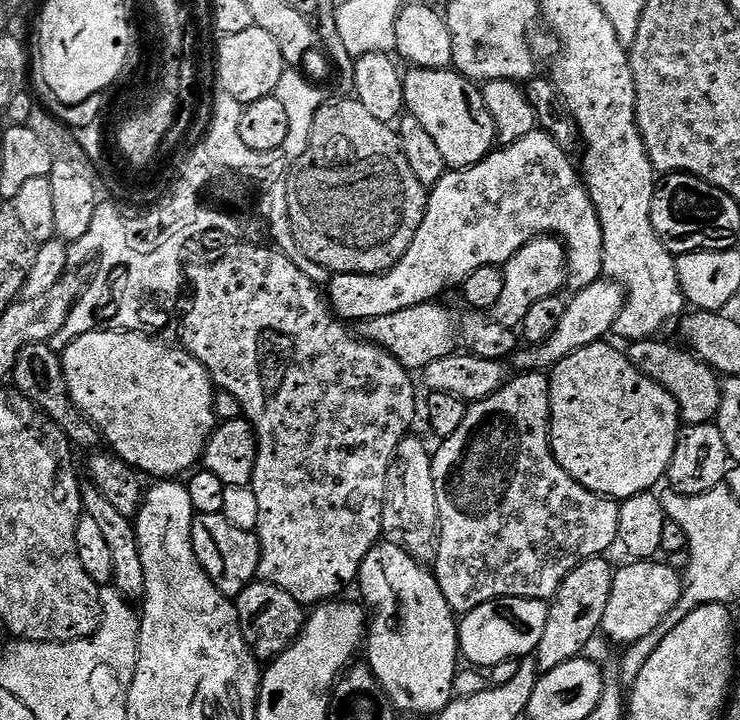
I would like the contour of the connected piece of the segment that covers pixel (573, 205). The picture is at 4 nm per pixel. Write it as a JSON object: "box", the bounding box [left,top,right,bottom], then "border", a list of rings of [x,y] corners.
{"box":[326,130,604,322],"border":[[[535,130],[526,134],[520,141],[497,147],[489,156],[482,158],[480,164],[445,172],[443,178],[430,189],[428,209],[422,218],[422,226],[418,226],[418,234],[414,238],[414,242],[410,242],[410,250],[406,250],[406,254],[402,254],[402,258],[389,272],[379,276],[338,272],[329,279],[326,285],[326,299],[332,311],[336,313],[339,319],[345,322],[359,322],[361,320],[369,320],[370,318],[382,318],[382,314],[398,314],[398,310],[410,310],[412,306],[431,304],[439,297],[437,296],[438,294],[454,284],[459,285],[463,283],[465,278],[472,274],[474,270],[478,270],[483,264],[495,264],[497,266],[507,264],[510,257],[518,254],[518,250],[522,250],[522,246],[526,246],[531,240],[536,239],[537,236],[554,236],[564,245],[564,251],[568,254],[567,287],[569,289],[572,287],[571,291],[573,293],[581,292],[583,288],[590,286],[604,276],[604,267],[602,266],[602,254],[604,251],[602,250],[602,226],[598,222],[598,214],[594,210],[594,202],[590,198],[588,191],[585,190],[581,173],[578,171],[577,165],[576,168],[572,165],[572,160],[573,157],[569,153],[558,150],[558,142],[554,142],[554,138],[550,138],[545,132]]]}

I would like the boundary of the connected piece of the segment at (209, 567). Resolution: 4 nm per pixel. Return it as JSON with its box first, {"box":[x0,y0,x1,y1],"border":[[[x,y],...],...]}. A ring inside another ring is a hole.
{"box":[192,514,260,597],"border":[[[196,514],[192,517],[192,545],[210,582],[214,582],[214,586],[218,586],[224,596],[237,597],[248,584],[257,579],[260,540],[255,531],[238,529],[221,514]]]}

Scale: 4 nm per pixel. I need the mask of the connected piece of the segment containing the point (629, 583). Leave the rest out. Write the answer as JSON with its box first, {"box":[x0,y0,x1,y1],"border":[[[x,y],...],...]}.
{"box":[600,559,684,646],"border":[[[655,559],[628,562],[625,568],[615,569],[610,586],[610,602],[602,614],[600,632],[620,646],[632,645],[645,638],[679,602],[684,582],[681,573],[668,564],[656,564]]]}

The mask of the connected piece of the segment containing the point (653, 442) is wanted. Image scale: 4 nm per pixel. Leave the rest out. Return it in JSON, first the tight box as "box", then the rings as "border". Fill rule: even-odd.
{"box":[548,342,682,502],"border":[[[601,342],[591,344],[574,354],[570,354],[565,360],[558,362],[555,368],[551,369],[548,381],[548,397],[550,398],[550,414],[552,415],[548,425],[548,438],[552,442],[554,458],[560,463],[562,470],[566,470],[566,474],[570,474],[570,478],[574,478],[586,490],[597,492],[600,496],[611,496],[613,500],[623,502],[643,492],[653,491],[657,487],[655,484],[659,480],[661,483],[667,477],[670,458],[674,458],[674,446],[682,431],[680,411],[670,393],[661,384],[651,380],[649,376],[643,376],[631,364],[623,351],[620,350],[619,352],[618,349],[611,348],[608,342]]]}

